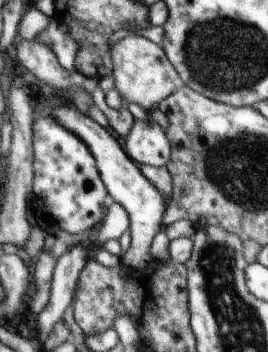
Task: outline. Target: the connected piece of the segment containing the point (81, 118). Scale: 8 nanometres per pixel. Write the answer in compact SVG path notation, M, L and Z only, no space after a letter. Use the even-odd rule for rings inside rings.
M62 104L58 108L52 108L50 116L53 116L54 120L58 121L58 124L65 125L67 129L70 129L70 132L77 133L85 141L96 157L102 180L105 180L110 196L115 202L122 204L126 208L126 212L128 212L131 247L124 256L120 257L121 263L133 271L141 271L146 268L151 261L150 245L154 236L163 227L163 218L167 209L166 198L158 192L157 188L150 184L149 180L146 180L146 177L139 169L139 165L126 154L125 149L119 142L119 138L108 133L104 127L88 115L74 106Z

